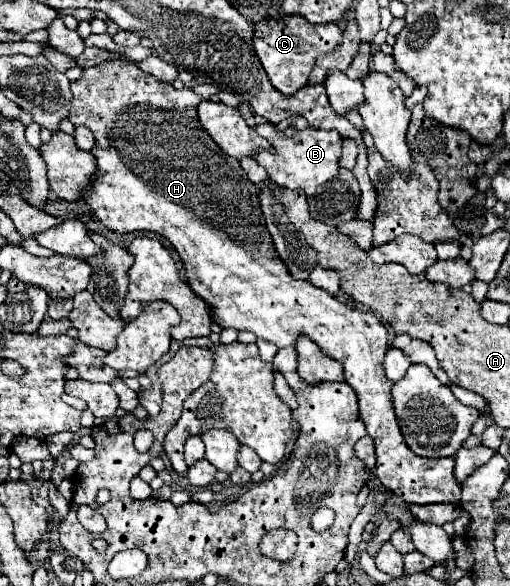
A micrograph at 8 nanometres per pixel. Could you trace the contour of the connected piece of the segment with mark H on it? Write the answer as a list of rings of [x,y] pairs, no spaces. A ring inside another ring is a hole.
[[[108,61],[108,63],[102,63],[102,65],[96,65],[96,67],[90,67],[90,69],[84,69],[82,77],[78,81],[72,83],[72,111],[70,111],[70,121],[74,125],[84,125],[88,127],[94,137],[96,137],[96,145],[94,145],[94,151],[92,155],[96,157],[98,161],[98,171],[94,175],[94,181],[92,181],[92,193],[86,197],[88,205],[94,209],[96,217],[112,231],[116,233],[130,233],[130,231],[154,231],[154,233],[160,233],[164,235],[172,245],[174,249],[178,251],[184,267],[186,267],[186,279],[190,283],[190,287],[194,289],[196,295],[200,295],[202,299],[208,301],[208,305],[212,307],[214,311],[214,323],[218,323],[220,327],[230,327],[230,329],[236,329],[236,331],[250,331],[254,333],[256,337],[276,345],[278,349],[284,349],[284,347],[294,347],[296,345],[296,339],[300,335],[306,335],[308,339],[312,339],[320,351],[332,359],[336,359],[342,367],[344,367],[344,375],[346,375],[346,381],[348,385],[356,391],[358,395],[358,407],[360,407],[360,417],[366,425],[366,431],[368,435],[374,439],[376,443],[376,477],[380,479],[380,483],[392,491],[394,495],[398,495],[404,503],[416,503],[416,505],[428,505],[428,503],[438,503],[438,501],[452,501],[452,503],[458,503],[460,501],[460,483],[456,481],[454,477],[454,457],[446,457],[446,459],[426,459],[426,457],[418,457],[414,455],[408,445],[402,441],[402,433],[400,433],[400,427],[398,427],[398,421],[396,421],[396,415],[394,415],[394,409],[392,409],[392,399],[390,399],[390,379],[386,379],[384,375],[384,353],[388,351],[388,331],[384,327],[384,323],[380,321],[380,317],[376,317],[374,313],[366,313],[366,311],[360,311],[360,309],[352,309],[350,305],[346,303],[340,303],[334,295],[322,291],[320,287],[312,285],[308,279],[302,281],[302,279],[294,279],[290,275],[290,271],[286,269],[286,263],[278,257],[276,249],[274,249],[274,243],[272,243],[272,237],[266,229],[266,221],[264,221],[264,215],[262,215],[262,209],[260,209],[260,201],[258,201],[258,191],[254,187],[254,183],[248,179],[248,175],[244,173],[244,169],[240,167],[238,159],[234,157],[228,157],[226,153],[220,151],[220,147],[212,141],[212,137],[204,131],[204,127],[200,125],[198,121],[198,115],[196,115],[196,107],[198,103],[202,101],[200,95],[196,95],[192,89],[184,87],[182,91],[176,91],[172,85],[164,85],[160,81],[156,81],[152,75],[144,73],[142,69],[138,69],[134,63],[120,63],[120,61]]]

